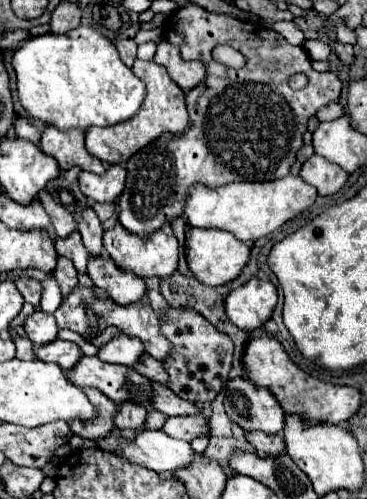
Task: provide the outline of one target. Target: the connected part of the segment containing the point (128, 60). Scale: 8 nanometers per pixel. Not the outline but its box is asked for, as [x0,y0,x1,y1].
[117,40,137,66]

